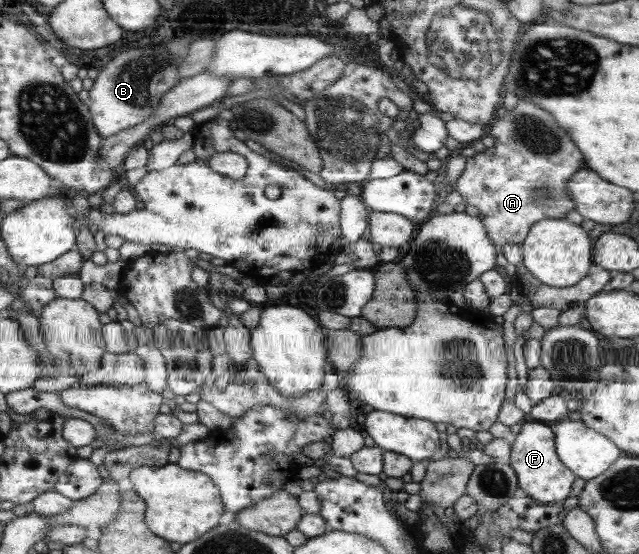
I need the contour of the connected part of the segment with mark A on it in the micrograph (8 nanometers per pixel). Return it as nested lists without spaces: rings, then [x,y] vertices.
[[[517,102],[514,109],[498,118],[493,123],[490,123],[489,126],[486,132],[496,138],[494,146],[487,147],[484,151],[475,153],[466,158],[464,169],[457,180],[455,180],[453,189],[457,194],[461,195],[465,205],[469,204],[469,206],[475,206],[475,208],[477,208],[477,217],[483,221],[488,238],[492,240],[493,246],[502,248],[505,244],[521,245],[521,242],[524,242],[524,238],[527,236],[528,230],[537,221],[543,221],[546,218],[563,219],[566,212],[574,209],[575,201],[573,201],[571,191],[567,189],[567,182],[571,180],[572,174],[577,172],[577,168],[579,168],[579,164],[581,164],[581,154],[579,154],[579,150],[571,144],[569,136],[565,134],[564,127],[560,126],[559,122],[556,122],[556,119],[553,118],[548,111],[541,110],[540,107],[537,108],[537,106],[529,104],[529,102]]]

